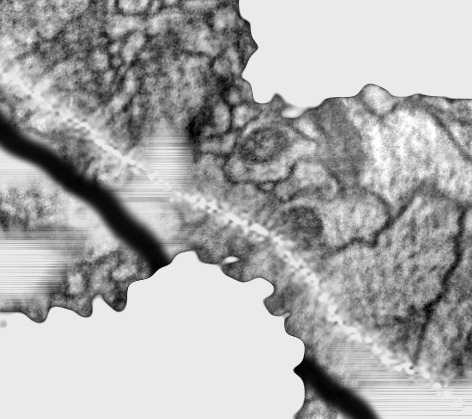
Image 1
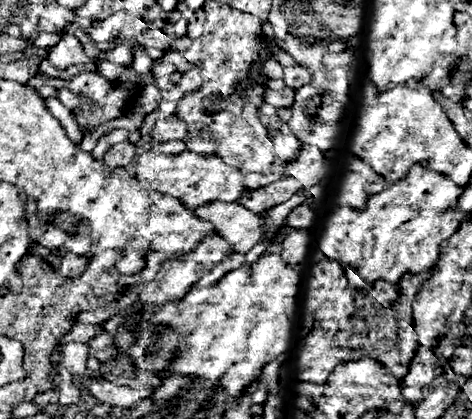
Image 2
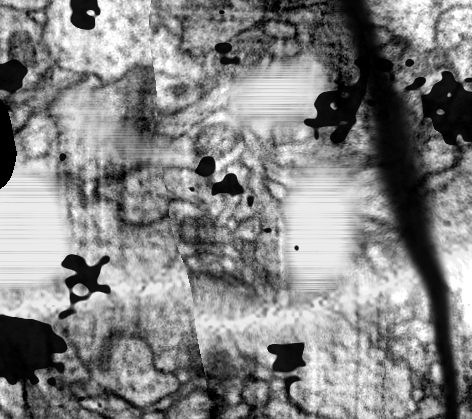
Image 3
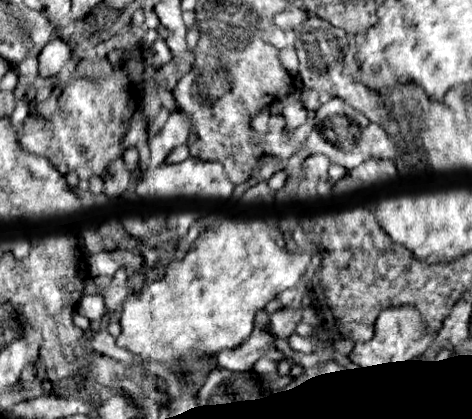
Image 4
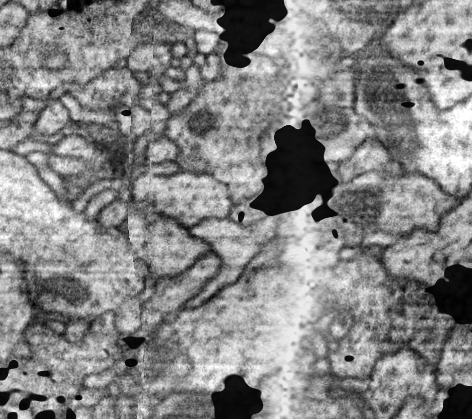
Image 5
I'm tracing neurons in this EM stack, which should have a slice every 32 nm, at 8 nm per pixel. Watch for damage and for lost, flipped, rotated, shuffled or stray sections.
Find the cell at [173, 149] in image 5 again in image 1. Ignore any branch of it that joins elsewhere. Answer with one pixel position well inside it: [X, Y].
[117, 178]

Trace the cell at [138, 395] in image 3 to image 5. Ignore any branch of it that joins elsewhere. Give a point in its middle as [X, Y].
[399, 375]

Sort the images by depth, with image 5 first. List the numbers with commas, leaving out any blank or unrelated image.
5, 2, 1, 4, 3

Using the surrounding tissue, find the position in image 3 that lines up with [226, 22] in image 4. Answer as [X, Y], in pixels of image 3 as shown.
[341, 42]

